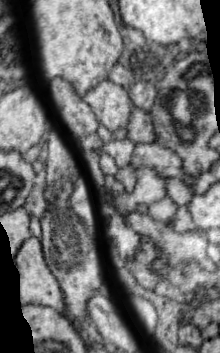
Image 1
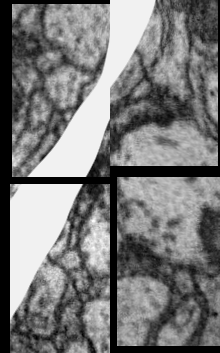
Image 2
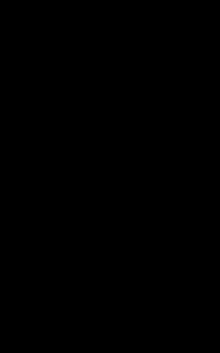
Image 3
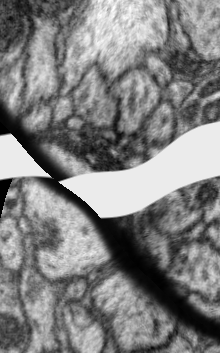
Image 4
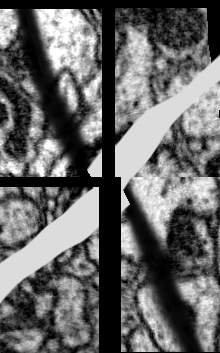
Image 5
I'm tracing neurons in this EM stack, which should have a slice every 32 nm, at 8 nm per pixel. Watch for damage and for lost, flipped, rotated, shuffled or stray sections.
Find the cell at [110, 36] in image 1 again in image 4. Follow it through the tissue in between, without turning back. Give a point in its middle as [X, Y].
[124, 7]

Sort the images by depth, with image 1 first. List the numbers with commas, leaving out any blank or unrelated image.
1, 5, 2, 4

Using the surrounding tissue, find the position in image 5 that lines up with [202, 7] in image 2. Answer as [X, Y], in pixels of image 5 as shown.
[164, 16]

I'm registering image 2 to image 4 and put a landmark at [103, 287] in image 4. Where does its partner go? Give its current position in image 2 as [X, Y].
[158, 288]

